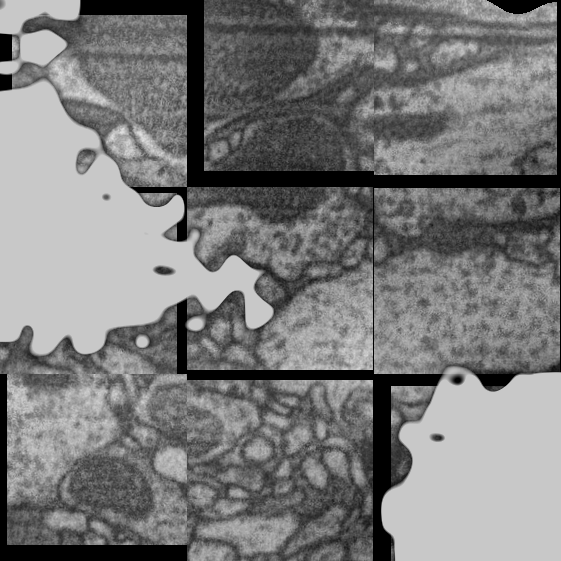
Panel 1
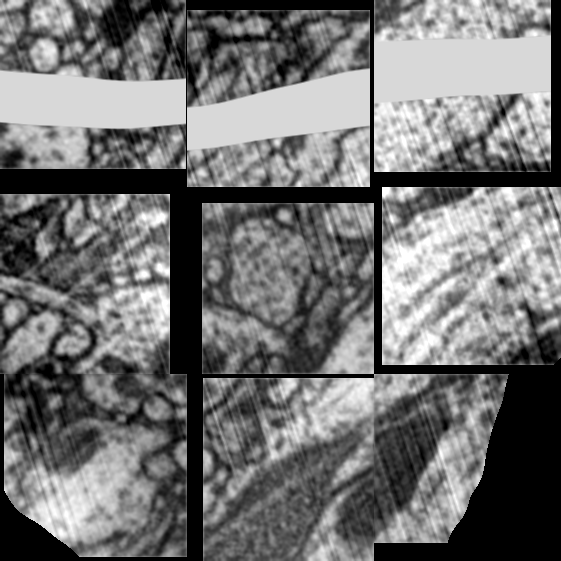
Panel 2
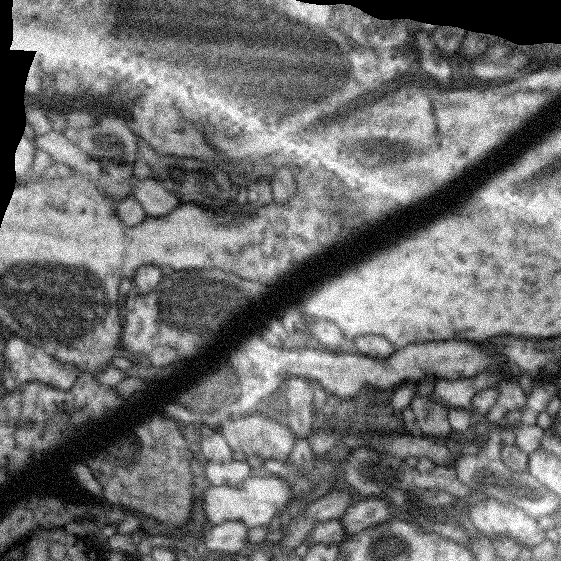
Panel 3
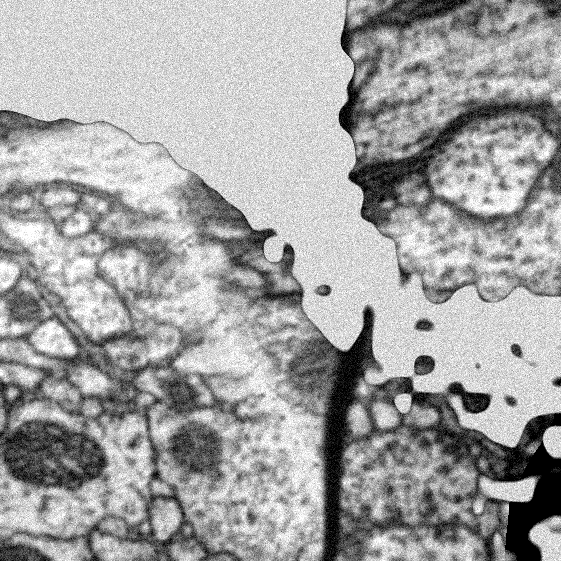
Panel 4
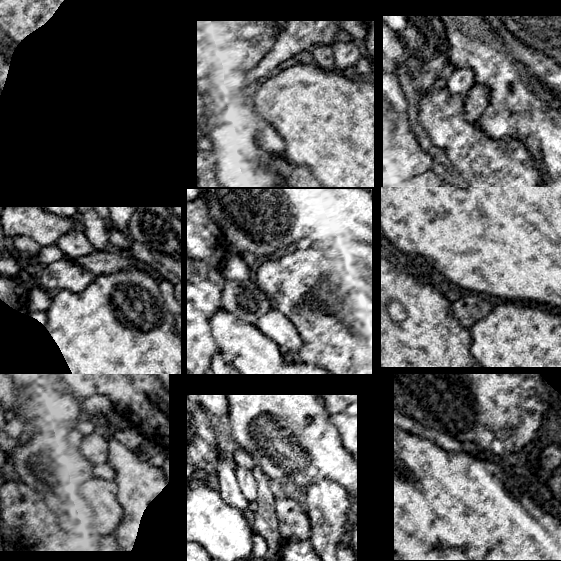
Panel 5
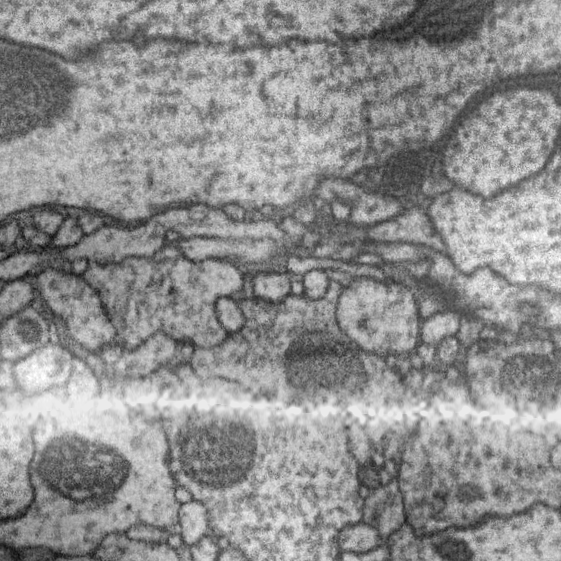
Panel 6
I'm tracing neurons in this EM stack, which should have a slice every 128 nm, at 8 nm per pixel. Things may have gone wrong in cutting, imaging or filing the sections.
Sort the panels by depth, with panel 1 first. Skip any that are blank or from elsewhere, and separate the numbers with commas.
1, 3, 5, 2, 4, 6

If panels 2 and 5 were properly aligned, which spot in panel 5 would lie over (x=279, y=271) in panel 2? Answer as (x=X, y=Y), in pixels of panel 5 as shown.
(x=251, y=45)

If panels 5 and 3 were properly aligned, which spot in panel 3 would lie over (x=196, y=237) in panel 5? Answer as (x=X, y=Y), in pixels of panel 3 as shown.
(x=44, y=370)

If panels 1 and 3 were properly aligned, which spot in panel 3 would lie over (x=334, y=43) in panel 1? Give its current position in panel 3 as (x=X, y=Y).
(x=348, y=61)

